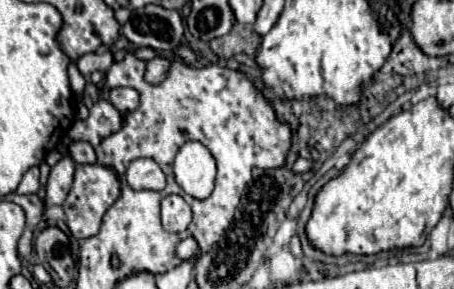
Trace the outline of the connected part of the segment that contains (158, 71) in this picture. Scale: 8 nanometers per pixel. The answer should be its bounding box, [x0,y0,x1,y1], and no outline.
[145,57,169,85]

